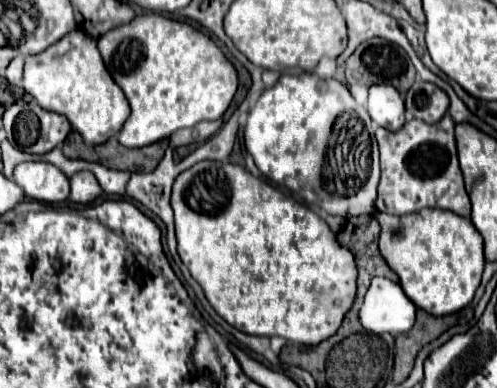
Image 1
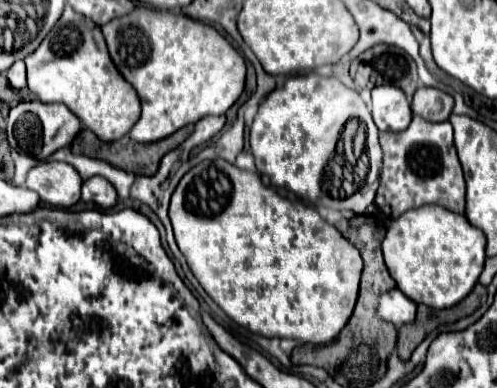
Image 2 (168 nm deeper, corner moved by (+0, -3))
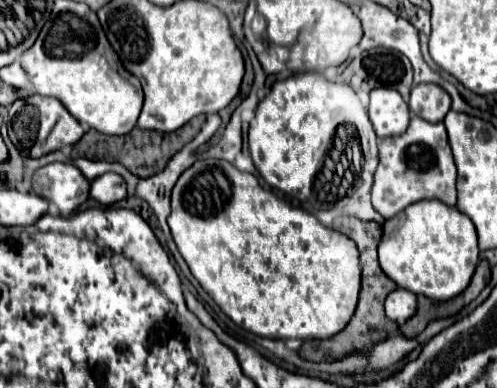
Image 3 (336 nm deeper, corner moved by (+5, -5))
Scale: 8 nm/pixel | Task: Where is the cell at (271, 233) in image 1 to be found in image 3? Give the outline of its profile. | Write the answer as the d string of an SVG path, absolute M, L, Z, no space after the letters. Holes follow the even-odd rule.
M202 159L196 161L192 167L188 167L180 179L176 181L172 189L172 213L168 217L168 225L172 231L172 237L178 245L178 251L186 259L192 275L198 279L198 283L204 287L204 291L218 303L218 307L236 323L244 325L246 331L256 333L260 337L268 339L326 339L330 335L336 335L344 325L348 325L350 317L354 315L354 309L358 305L358 293L360 293L360 261L358 261L358 247L352 239L346 235L324 227L312 213L302 211L298 207L292 207L290 203L278 199L272 191L264 191L258 183L258 179L252 173L238 171L232 163L222 159Z

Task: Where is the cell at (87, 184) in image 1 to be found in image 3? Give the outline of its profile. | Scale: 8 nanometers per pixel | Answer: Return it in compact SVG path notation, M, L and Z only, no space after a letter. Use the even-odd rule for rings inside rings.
M104 173L102 177L96 177L92 181L90 197L94 197L96 201L100 201L104 205L118 203L120 199L126 197L126 183L116 173Z

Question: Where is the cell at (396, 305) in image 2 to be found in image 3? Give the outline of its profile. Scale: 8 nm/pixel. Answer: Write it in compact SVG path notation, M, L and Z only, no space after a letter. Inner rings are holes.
M396 289L386 297L386 315L402 325L416 313L416 295L406 289Z

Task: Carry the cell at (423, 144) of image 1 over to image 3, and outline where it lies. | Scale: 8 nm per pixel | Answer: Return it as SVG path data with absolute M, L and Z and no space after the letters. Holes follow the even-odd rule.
M412 117L406 133L386 137L380 145L380 165L374 175L371 200L374 209L390 219L420 199L438 199L450 207L456 205L456 165L448 145L444 123L430 123Z

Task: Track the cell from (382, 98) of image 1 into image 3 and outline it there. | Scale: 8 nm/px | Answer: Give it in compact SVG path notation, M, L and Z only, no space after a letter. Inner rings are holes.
M374 89L370 93L370 121L378 137L402 135L410 123L410 109L394 89Z

